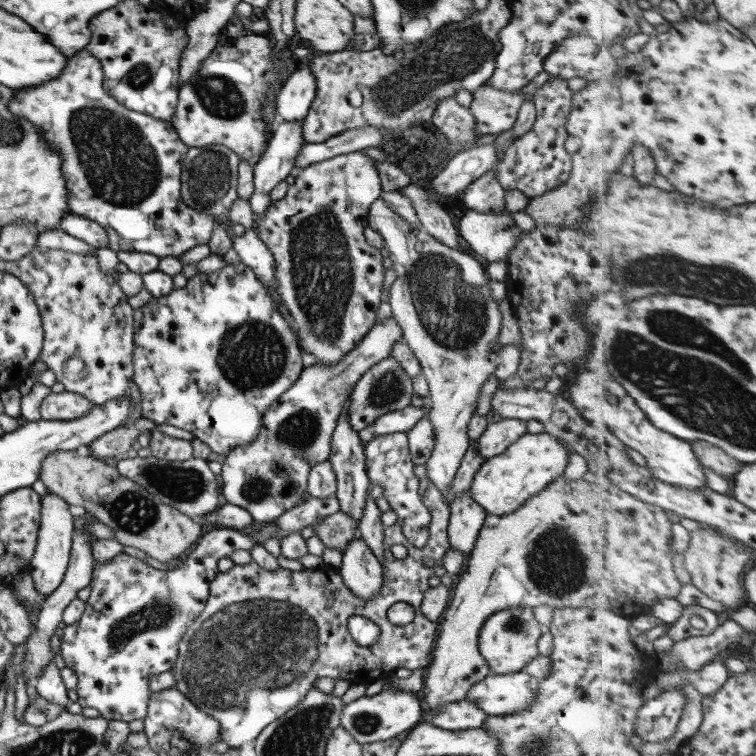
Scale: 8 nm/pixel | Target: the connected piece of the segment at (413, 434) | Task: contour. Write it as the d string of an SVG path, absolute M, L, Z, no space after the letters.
M428 416L422 417L406 432L414 465L426 465L434 451L434 425Z

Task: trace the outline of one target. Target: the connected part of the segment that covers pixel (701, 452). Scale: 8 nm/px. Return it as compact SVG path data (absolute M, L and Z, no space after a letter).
M693 441L693 448L696 456L704 466L712 469L718 475L726 478L729 475L738 475L746 464L738 458L733 458L729 452L720 446L715 446L708 441Z

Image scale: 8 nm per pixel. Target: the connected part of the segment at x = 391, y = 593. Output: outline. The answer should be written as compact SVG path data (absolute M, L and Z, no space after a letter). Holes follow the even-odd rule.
M428 479L421 480L419 488L422 503L426 506L432 519L429 525L428 542L426 542L426 546L423 547L415 547L414 545L411 545L408 540L406 540L406 537L402 535L401 527L397 522L385 530L384 540L382 542L384 549L386 549L386 552L384 552L383 567L384 583L379 596L372 601L363 602L361 599L355 598L354 594L349 592L348 588L343 584L339 570L327 565L322 565L317 569L310 570L303 568L300 571L278 568L276 572L270 572L270 570L266 570L266 568L262 568L262 566L258 566L256 562L252 561L250 564L234 564L234 566L227 572L218 572L215 580L210 584L209 598L204 610L202 610L200 616L198 616L198 618L188 626L188 630L186 630L185 635L180 639L178 644L179 654L173 666L172 673L177 680L177 689L184 693L190 701L194 703L194 705L200 708L200 710L203 710L206 714L209 714L214 717L214 719L218 720L220 727L222 728L220 740L227 743L230 748L241 748L244 744L248 744L248 742L252 742L254 739L256 740L263 730L266 729L266 726L269 726L271 722L280 718L285 712L292 710L296 705L298 705L298 703L300 703L300 701L302 701L302 699L304 699L308 694L308 689L314 687L316 679L328 677L334 679L334 682L336 680L348 680L350 683L367 685L372 684L372 682L376 682L376 680L393 676L394 672L398 668L408 668L408 670L423 668L426 670L427 666L431 662L431 651L433 650L433 646L436 642L439 622L428 620L420 610L420 606L423 602L425 593L430 588L430 584L428 584L430 576L442 577L442 575L447 572L444 565L442 565L442 558L444 558L444 555L449 549L447 527L449 524L451 509L448 504L446 504L440 490L434 485L434 482L431 482ZM394 544L402 544L402 546L406 546L408 554L405 558L398 559L394 557L394 554L390 551L390 548L392 548ZM426 560L434 560L434 564L436 565L428 566L426 565ZM396 602L406 602L410 604L410 606L414 607L414 620L412 620L412 624L406 624L406 626L394 626L394 624L390 624L390 620L386 618L386 610L388 610L392 604L396 604ZM350 616L364 616L368 618L368 620L372 620L372 622L376 623L378 627L380 627L378 642L376 642L376 644L372 644L372 646L368 646L368 648L366 648L366 646L360 646L360 644L352 638L350 632L348 632L348 618L350 618Z

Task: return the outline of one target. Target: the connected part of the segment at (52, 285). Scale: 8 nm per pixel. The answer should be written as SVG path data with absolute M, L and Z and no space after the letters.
M32 250L14 262L5 262L4 272L14 274L16 278L26 284L26 288L32 293L32 298L42 314L42 326L44 328L44 344L39 360L42 360L48 369L56 374L57 380L62 380L62 368L64 362L70 356L78 356L86 366L86 382L96 386L64 386L64 390L81 394L93 405L104 404L116 398L130 396L132 384L134 384L133 365L133 314L134 308L128 303L129 296L122 291L118 283L118 270L112 273L102 273L97 250L94 254L76 254L64 250L48 250L35 252Z

